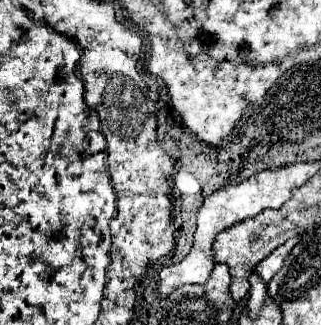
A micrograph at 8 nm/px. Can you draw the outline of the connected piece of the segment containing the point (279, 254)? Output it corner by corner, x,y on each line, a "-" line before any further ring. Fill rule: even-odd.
296,235
296,237
288,239
286,243
282,243
280,247
276,247
276,249
272,251
272,255
270,255
270,257
266,257
262,263
258,263
256,273
258,273
258,277
260,277
260,279
264,279
264,283
266,283
266,285
270,283
270,277
274,277
274,275
282,269
284,259
288,257
288,253
292,251
292,247
294,247
302,237
304,237
304,235

